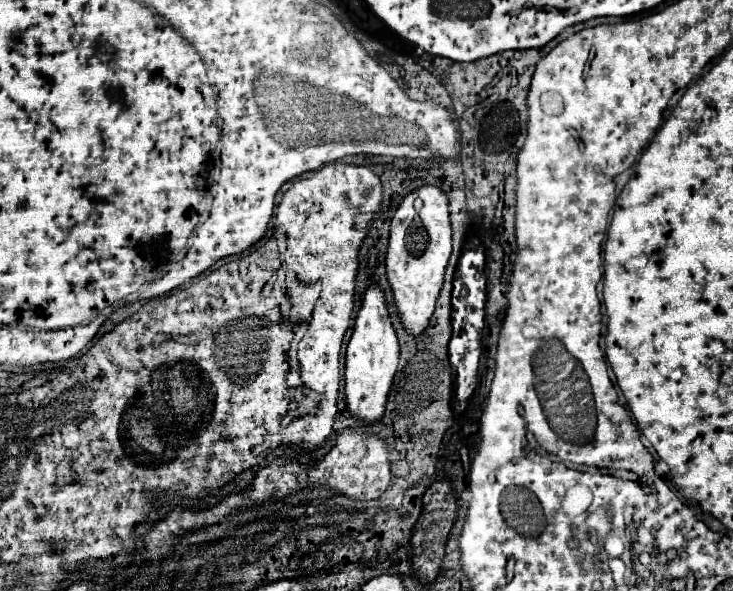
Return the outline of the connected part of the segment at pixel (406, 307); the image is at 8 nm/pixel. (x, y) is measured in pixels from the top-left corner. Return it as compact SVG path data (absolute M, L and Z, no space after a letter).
M422 187L404 197L390 223L390 243L386 253L386 277L392 289L394 305L402 327L420 337L436 309L436 299L444 283L444 269L452 253L448 201L436 187Z

